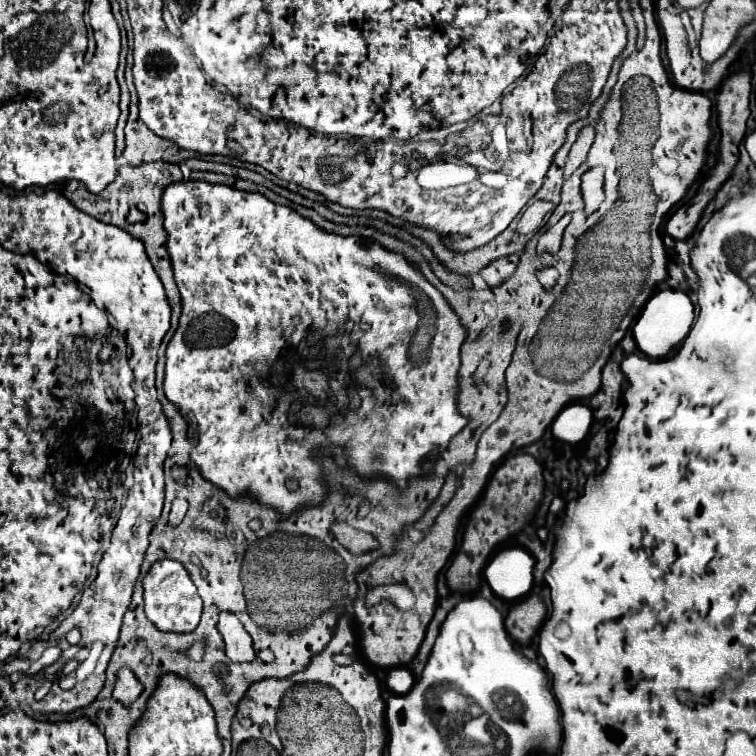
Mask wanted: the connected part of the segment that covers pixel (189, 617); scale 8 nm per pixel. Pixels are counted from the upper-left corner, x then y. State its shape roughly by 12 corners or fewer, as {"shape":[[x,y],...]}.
{"shape":[[158,560],[142,580],[148,620],[194,632],[202,600],[186,568]]}

